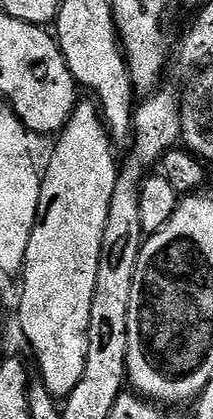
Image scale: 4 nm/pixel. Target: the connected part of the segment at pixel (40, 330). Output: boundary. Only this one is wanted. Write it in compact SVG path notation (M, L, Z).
M78 101L73 107L71 116L67 124L56 135L57 143L53 146L53 155L49 158L49 163L43 166L41 177L41 191L39 192L39 204L37 219L34 228L31 229L30 240L27 243L24 269L19 275L21 281L21 303L17 306L17 322L21 325L21 334L29 341L29 346L33 349L33 354L37 357L37 366L41 369L40 381L49 389L50 394L58 400L65 400L69 397L76 385L83 379L84 369L87 367L88 354L88 326L91 324L92 297L95 296L96 281L99 280L99 256L103 248L103 232L107 228L107 216L111 208L111 196L115 196L115 184L119 173L119 158L113 155L115 143L109 136L109 129L105 127L105 122L101 119L101 108L96 101Z

